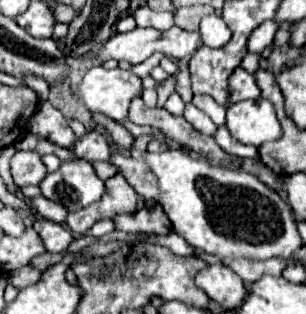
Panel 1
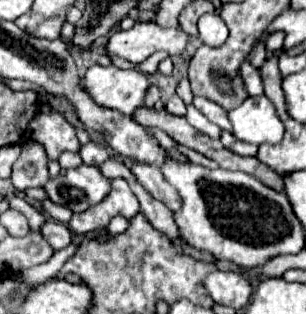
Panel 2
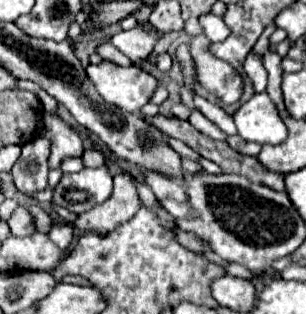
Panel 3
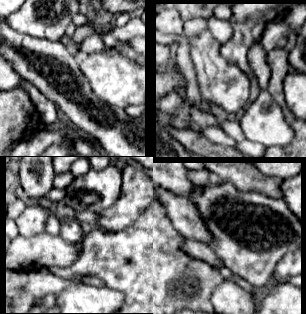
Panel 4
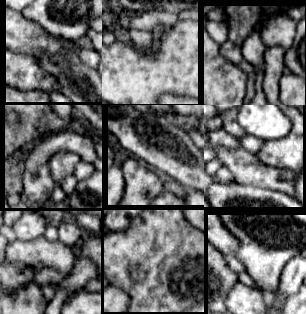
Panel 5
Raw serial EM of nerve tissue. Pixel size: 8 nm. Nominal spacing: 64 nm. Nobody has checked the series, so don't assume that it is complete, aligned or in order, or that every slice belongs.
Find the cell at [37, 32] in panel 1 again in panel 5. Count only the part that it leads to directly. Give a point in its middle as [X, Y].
[65, 4]

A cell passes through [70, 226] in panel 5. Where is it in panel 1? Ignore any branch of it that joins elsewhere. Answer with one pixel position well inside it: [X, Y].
[56, 238]

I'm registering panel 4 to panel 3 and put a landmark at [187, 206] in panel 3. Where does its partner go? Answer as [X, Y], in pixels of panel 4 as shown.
[181, 212]

